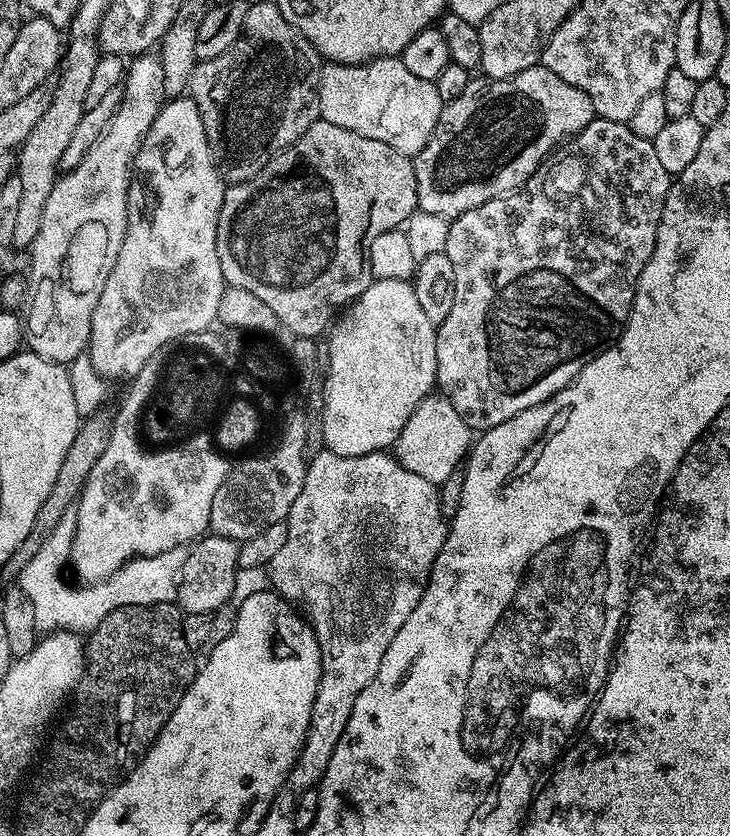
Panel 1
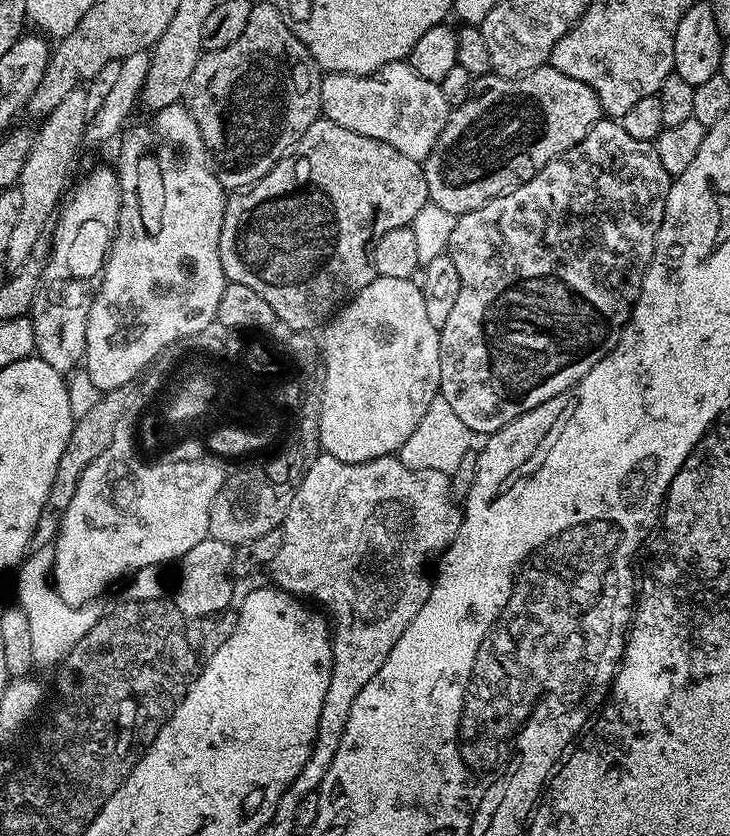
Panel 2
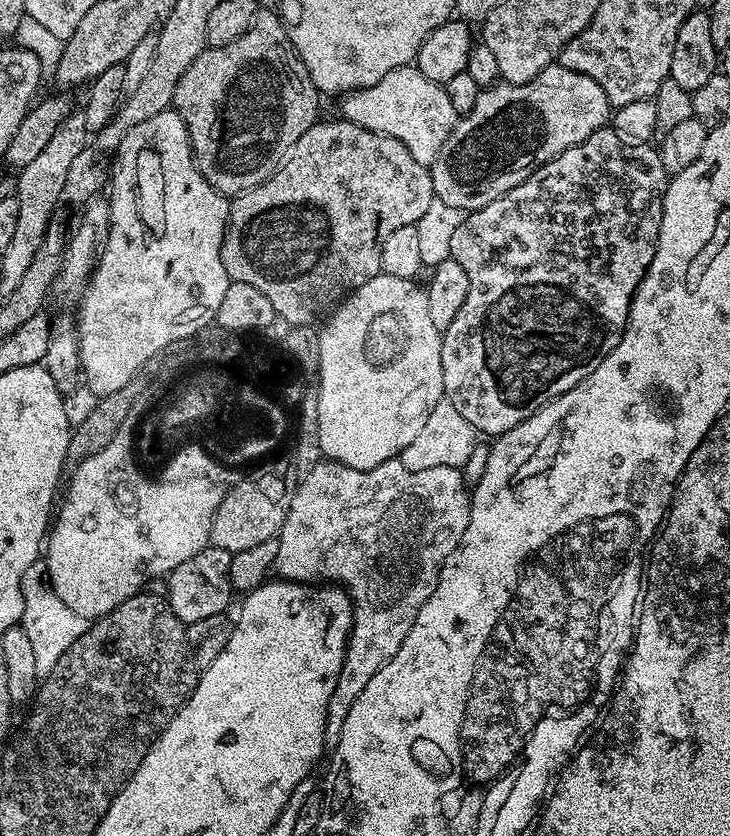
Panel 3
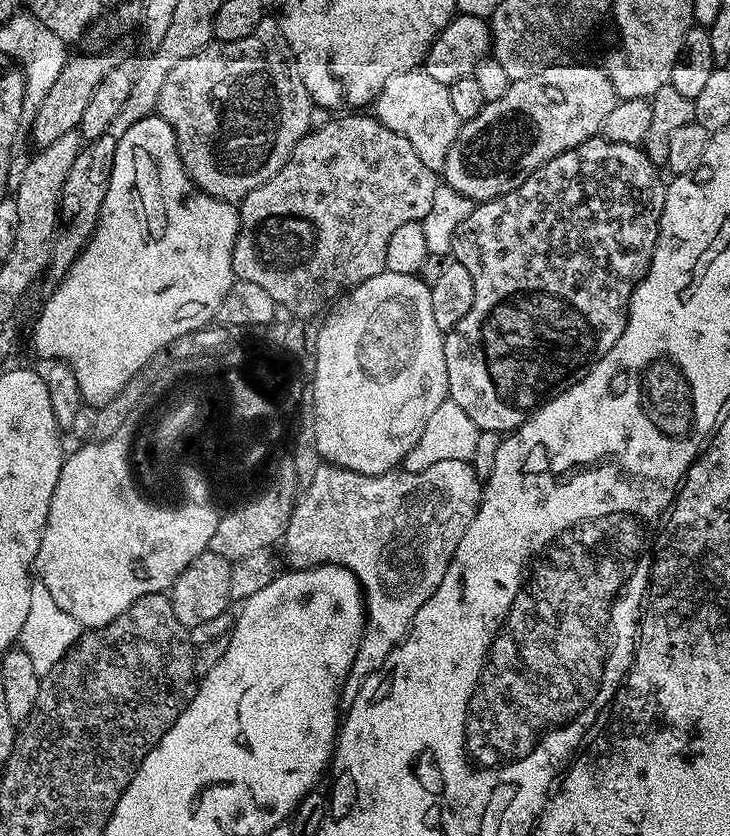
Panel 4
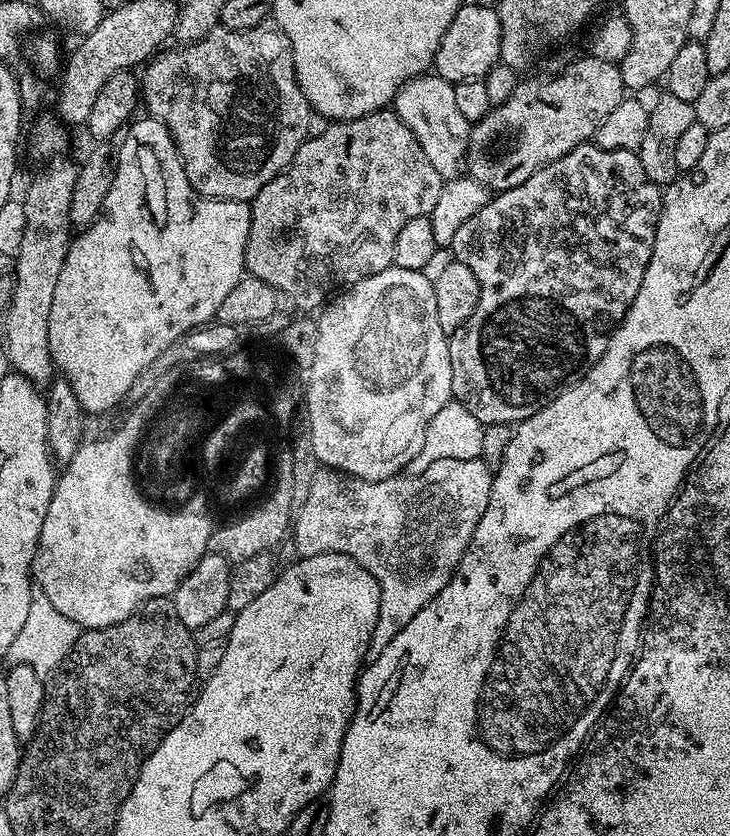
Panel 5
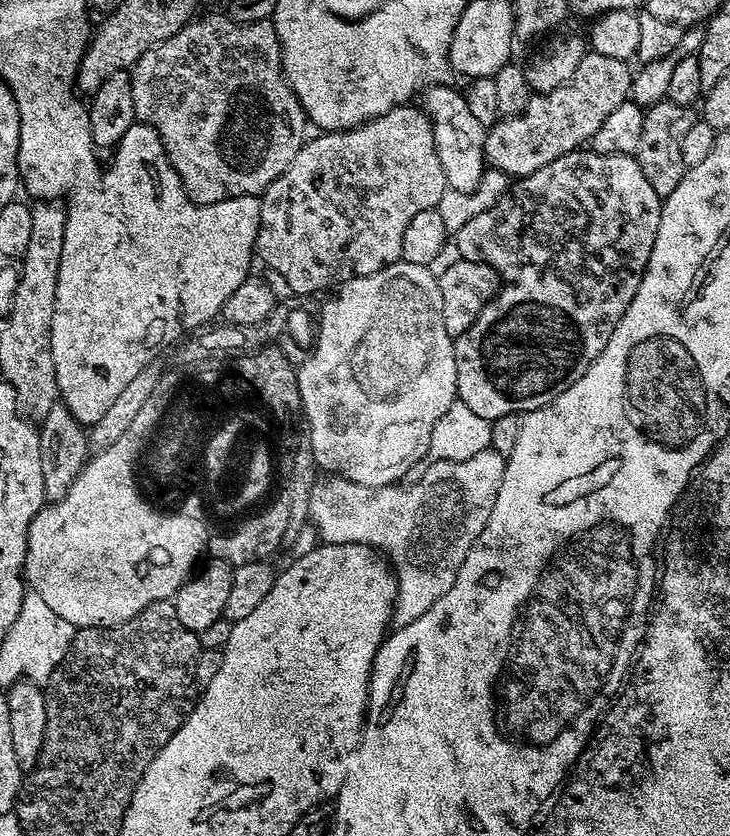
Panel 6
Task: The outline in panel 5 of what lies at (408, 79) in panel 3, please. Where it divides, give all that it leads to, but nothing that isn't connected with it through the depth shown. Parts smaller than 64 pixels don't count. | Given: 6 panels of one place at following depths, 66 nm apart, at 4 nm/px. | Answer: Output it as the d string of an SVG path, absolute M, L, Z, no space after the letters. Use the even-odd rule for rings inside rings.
M435 74L415 76L400 87L394 101L394 111L400 121L418 138L418 144L430 158L434 170L445 178L461 175L462 165L468 154L468 119L458 110L454 99L454 84Z

